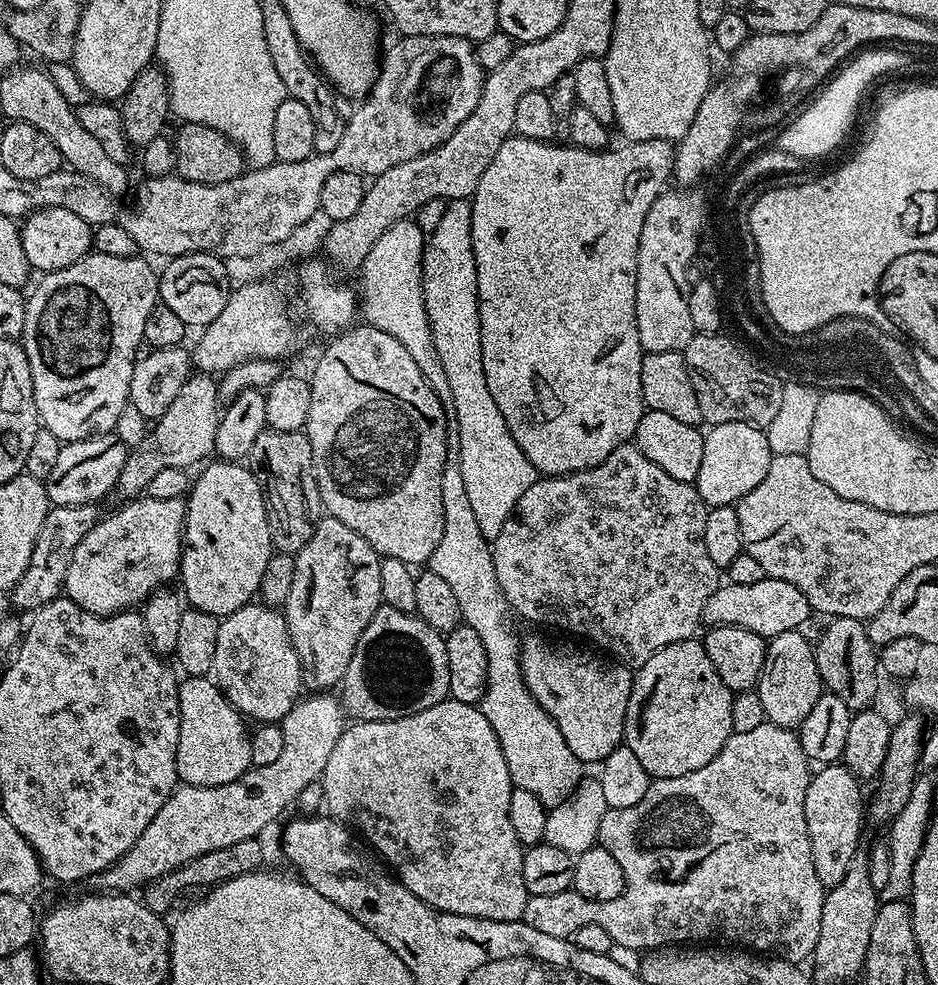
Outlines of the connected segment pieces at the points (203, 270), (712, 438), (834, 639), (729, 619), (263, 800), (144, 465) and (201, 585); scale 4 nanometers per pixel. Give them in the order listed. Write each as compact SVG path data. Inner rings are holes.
M186 252L183 256L174 256L167 261L168 264L159 273L160 298L159 303L170 306L178 318L189 329L202 330L218 314L222 314L222 306L226 306L230 283L228 284L228 268L219 256L210 252Z
M720 423L713 425L703 442L701 469L695 486L708 507L735 505L766 478L772 461L767 433L759 426L748 423Z
M834 616L825 624L828 625L821 630L820 637L815 637L814 640L816 665L818 666L821 685L827 691L833 692L838 698L842 698L842 702L846 702L846 706L854 714L871 709L875 705L872 703L876 700L876 691L880 688L882 676L878 671L878 648L877 645L870 642L867 623L858 618Z
M765 578L762 582L754 582L754 586L721 583L716 592L710 594L710 602L706 602L703 623L708 626L742 626L746 630L754 630L754 634L771 638L783 632L803 629L808 616L812 615L810 602L806 602L806 594L802 594L798 586L790 586L790 582L785 580Z
M308 694L296 701L279 721L282 730L282 755L270 762L270 766L251 767L243 772L234 782L226 782L226 786L194 786L181 783L172 797L154 814L150 826L142 830L142 835L120 860L115 860L109 868L95 877L97 889L117 894L128 894L137 888L143 889L151 885L152 880L160 880L163 876L171 877L179 868L190 861L202 858L202 854L210 854L210 850L222 850L222 846L234 846L234 842L246 842L257 839L263 828L268 828L312 783L319 781L326 770L326 762L333 752L338 738L346 727L346 713L341 701L332 694Z
M208 374L189 375L182 390L178 390L178 398L170 402L166 414L159 416L149 427L146 438L129 451L115 491L121 492L124 498L134 498L147 493L150 478L155 478L161 470L188 470L199 460L207 461L207 456L213 455L216 446L221 411L222 397L217 381Z
M240 462L215 463L209 463L197 480L195 477L186 497L188 513L184 519L178 584L191 607L223 618L253 603L274 549L264 489L251 467Z

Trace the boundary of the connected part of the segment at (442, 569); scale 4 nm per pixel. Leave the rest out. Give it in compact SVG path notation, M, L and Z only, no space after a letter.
M449 462L444 466L442 474L442 539L438 546L434 546L434 554L430 554L426 568L427 571L439 574L446 578L450 590L458 598L458 610L462 610L463 623L469 624L478 630L478 638L482 638L482 646L486 646L486 666L488 667L488 685L484 697L480 699L478 707L482 714L486 714L486 722L490 722L494 734L498 734L498 746L502 746L502 755L506 757L506 766L510 766L510 778L515 787L530 790L534 798L538 798L546 806L560 804L579 786L582 773L582 761L566 746L566 738L562 738L562 730L550 718L542 706L530 694L524 676L520 672L520 645L521 637L516 637L512 629L513 613L508 606L508 600L498 586L498 578L494 574L494 558L490 541L478 530L478 521L474 518L474 510L470 510L470 502L466 495L466 486L462 482L462 470L459 463Z

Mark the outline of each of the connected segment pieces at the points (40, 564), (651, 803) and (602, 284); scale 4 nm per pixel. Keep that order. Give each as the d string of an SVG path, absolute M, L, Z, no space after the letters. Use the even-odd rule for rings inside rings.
M96 504L49 507L46 522L42 522L42 530L38 530L38 539L34 541L34 551L30 553L30 566L26 566L26 574L22 574L22 578L18 578L18 582L10 589L14 607L35 610L62 595L66 582L66 570L70 570L70 558L74 558L74 550L78 550L78 542L82 542L82 538L86 538L86 534L102 518L102 512L98 509Z
M764 723L750 734L738 734L733 732L722 746L722 750L702 770L694 770L694 774L682 774L682 778L653 779L648 785L642 802L638 802L629 808L609 808L602 818L600 827L601 837L607 836L648 836L649 852L640 852L630 864L630 879L624 885L624 892L618 894L618 898L598 902L582 898L582 894L574 891L559 892L558 894L542 894L541 896L529 896L524 911L523 923L534 926L542 934L550 934L550 938L566 940L572 937L574 930L581 926L602 926L606 934L610 934L613 944L618 946L630 946L630 950L641 954L650 948L663 948L666 944L683 944L689 942L708 942L711 936L721 936L721 941L732 946L751 946L757 953L771 954L781 960L789 960L792 964L803 965L804 959L811 957L818 946L818 930L822 930L822 906L824 905L825 887L818 882L818 873L814 871L814 862L810 854L810 834L806 830L806 814L804 803L806 802L806 786L810 779L810 761L800 745L799 735L791 728L774 726Z
M515 134L508 137L498 146L498 154L494 154L494 162L486 166L486 174L482 174L482 182L478 182L476 192L470 197L472 205L472 249L478 274L478 302L480 303L480 325L482 326L482 370L486 370L486 386L490 386L490 395L498 402L498 410L502 410L502 418L506 418L506 426L510 426L510 434L514 434L514 442L530 458L537 473L544 476L568 476L572 472L581 472L587 468L598 466L620 444L627 444L638 430L638 422L646 411L642 398L642 362L646 355L644 348L638 342L638 326L636 325L636 279L638 278L638 242L642 238L642 226L646 222L646 214L650 206L665 191L667 180L673 179L672 167L676 161L676 149L671 140L637 140L621 143L621 148L609 146L603 151L598 149L577 148L568 142L549 142L547 140L531 140Z

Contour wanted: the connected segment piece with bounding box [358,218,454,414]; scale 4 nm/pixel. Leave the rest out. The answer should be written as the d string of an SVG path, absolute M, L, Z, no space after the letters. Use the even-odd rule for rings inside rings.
M415 219L399 220L370 246L370 254L358 269L360 288L358 287L358 312L365 325L386 330L390 338L398 338L402 346L414 358L422 378L434 390L442 402L445 413L454 413L454 398L450 395L450 382L446 382L446 373L434 346L434 334L430 334L430 318L426 314L426 302L422 298L422 258L426 233L416 225Z

